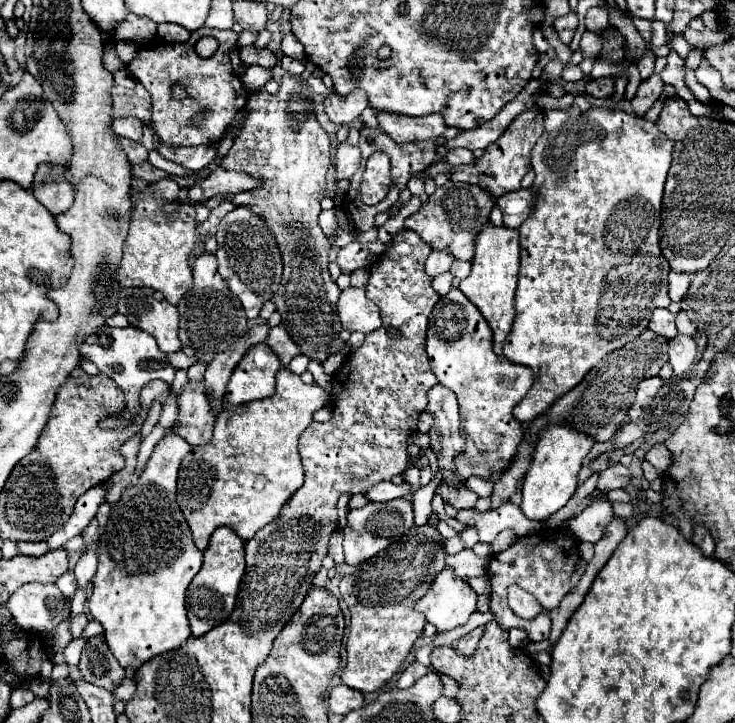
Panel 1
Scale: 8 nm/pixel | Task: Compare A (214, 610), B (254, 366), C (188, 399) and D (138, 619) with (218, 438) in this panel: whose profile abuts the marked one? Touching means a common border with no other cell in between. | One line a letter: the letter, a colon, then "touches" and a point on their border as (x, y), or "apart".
A: touches (224, 526)
B: touches (259, 398)
C: touches (212, 431)
D: touches (180, 507)

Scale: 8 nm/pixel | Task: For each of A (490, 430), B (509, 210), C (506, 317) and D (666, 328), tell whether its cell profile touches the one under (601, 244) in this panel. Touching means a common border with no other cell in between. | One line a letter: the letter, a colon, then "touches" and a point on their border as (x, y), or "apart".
A: touches (528, 389)
B: touches (530, 209)
C: touches (515, 290)
D: touches (651, 314)

